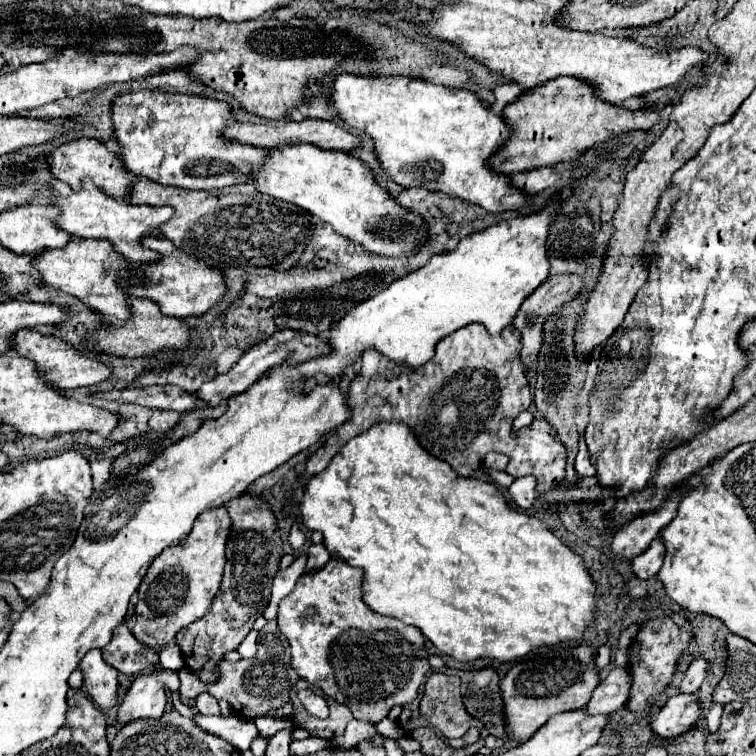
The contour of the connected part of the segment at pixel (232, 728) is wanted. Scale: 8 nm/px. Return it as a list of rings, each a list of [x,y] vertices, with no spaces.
[[[198,714],[196,724],[202,730],[206,730],[218,738],[224,738],[226,742],[236,746],[240,752],[248,750],[256,738],[266,738],[258,732],[258,728],[254,726],[252,720],[240,718],[240,716],[226,716],[224,718],[224,716],[202,716],[202,714]]]

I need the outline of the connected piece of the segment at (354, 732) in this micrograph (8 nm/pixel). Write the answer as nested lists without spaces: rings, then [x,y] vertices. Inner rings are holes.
[[[351,721],[340,738],[334,738],[333,744],[337,748],[350,749],[362,740],[369,739],[378,731],[370,723],[364,721]]]

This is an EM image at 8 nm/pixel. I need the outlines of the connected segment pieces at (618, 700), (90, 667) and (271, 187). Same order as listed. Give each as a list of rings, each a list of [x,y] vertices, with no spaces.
[[[614,668],[596,686],[584,712],[590,716],[596,716],[596,714],[610,716],[610,714],[622,710],[626,700],[628,700],[628,670],[626,668]]]
[[[90,650],[80,668],[84,672],[84,686],[94,700],[94,704],[102,710],[110,710],[118,704],[118,672],[102,660],[102,652]]]
[[[294,144],[270,150],[264,166],[254,170],[258,190],[292,202],[322,218],[338,234],[360,244],[368,254],[408,258],[430,242],[426,220],[400,206],[388,188],[382,188],[366,162],[340,150],[320,150],[314,144]]]

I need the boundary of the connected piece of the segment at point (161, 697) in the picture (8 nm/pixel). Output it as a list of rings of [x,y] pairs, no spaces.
[[[154,670],[140,674],[118,708],[118,724],[124,726],[138,718],[160,718],[172,692],[178,692],[180,678],[176,670]]]

